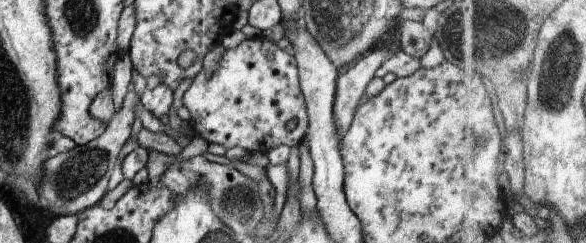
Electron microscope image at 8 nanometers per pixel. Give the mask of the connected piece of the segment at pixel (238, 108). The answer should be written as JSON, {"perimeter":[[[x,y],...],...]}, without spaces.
{"perimeter":[[[262,36],[245,39],[237,48],[226,50],[211,74],[202,69],[183,94],[183,107],[191,115],[188,124],[194,135],[202,137],[209,144],[223,145],[226,149],[239,146],[251,153],[260,151],[267,154],[281,144],[298,146],[305,139],[308,126],[295,58],[281,50],[277,43],[269,42]]]}

